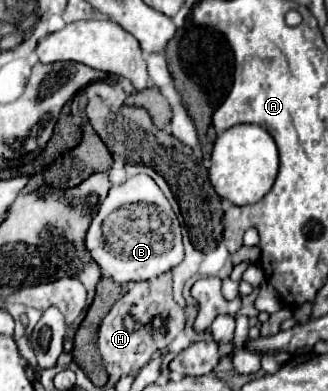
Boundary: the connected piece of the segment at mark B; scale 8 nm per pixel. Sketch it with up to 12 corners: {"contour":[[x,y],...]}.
{"contour":[[149,175],[113,185],[87,249],[117,283],[183,261],[181,225]]}

